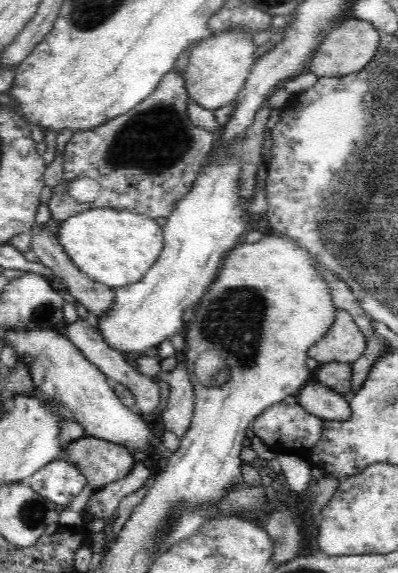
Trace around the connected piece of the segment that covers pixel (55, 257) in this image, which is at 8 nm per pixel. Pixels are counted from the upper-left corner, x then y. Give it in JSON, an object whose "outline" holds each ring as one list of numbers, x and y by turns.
{"outline":[[35,226,31,229,32,243,31,250,40,259,40,263,50,267,56,278,65,285,65,289,72,294,78,302,80,302,88,311,92,311,97,317,102,317,108,313,108,309,112,307,114,303,114,288,107,286,105,283,96,282,89,275,83,273,76,267,68,254,63,250,62,245,57,240,56,236,52,234,52,231,48,226]]}

